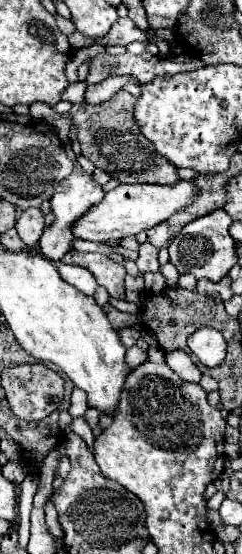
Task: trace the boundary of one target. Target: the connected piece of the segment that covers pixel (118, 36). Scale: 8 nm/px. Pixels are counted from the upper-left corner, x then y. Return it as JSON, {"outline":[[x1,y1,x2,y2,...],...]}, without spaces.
{"outline":[[120,18,118,22,114,22,114,26,110,28,110,34,106,34,106,38,98,38,98,44,102,46,126,46,130,42,144,42,148,36,136,28,128,18]]}

